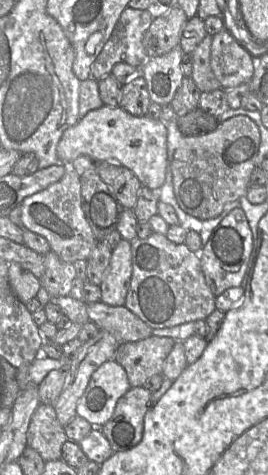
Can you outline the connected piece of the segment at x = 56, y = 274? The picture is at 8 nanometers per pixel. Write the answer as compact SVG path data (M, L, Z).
M52 250L43 255L43 262L45 272L40 281L50 297L69 296L76 277L73 264L62 261Z

